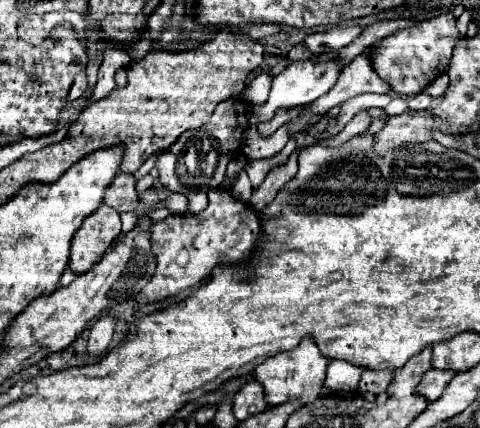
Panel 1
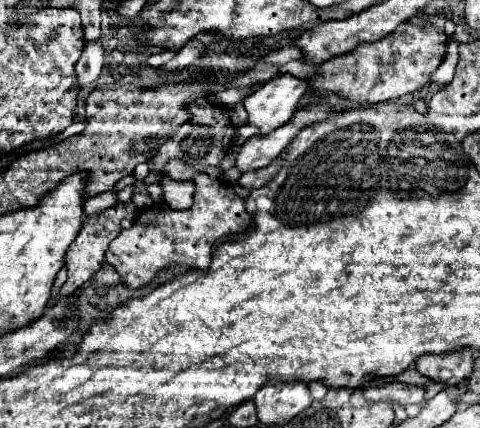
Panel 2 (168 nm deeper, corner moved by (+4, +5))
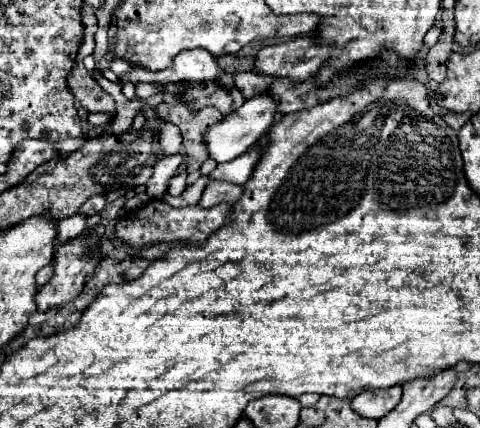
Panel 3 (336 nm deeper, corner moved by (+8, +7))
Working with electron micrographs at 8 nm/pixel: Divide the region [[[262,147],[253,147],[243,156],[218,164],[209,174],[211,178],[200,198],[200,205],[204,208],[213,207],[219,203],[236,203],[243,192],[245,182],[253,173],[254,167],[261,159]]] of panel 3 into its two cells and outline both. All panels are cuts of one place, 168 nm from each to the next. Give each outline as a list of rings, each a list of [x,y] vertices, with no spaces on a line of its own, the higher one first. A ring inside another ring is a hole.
[[[253,147],[243,156],[228,161],[227,164],[218,164],[216,169],[209,174],[211,180],[222,180],[228,184],[245,185],[253,173],[254,167],[261,159],[262,147]]]
[[[210,180],[200,198],[204,208],[213,207],[219,203],[236,203],[243,192],[243,185],[228,184],[222,180]]]

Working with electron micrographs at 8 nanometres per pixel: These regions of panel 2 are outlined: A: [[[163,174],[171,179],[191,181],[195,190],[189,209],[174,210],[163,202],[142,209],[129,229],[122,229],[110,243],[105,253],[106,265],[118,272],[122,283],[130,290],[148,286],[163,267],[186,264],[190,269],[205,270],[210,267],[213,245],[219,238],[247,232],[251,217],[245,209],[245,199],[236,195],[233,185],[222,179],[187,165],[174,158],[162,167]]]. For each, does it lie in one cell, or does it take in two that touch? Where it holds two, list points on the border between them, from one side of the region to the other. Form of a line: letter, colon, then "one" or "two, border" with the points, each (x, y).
A: one

